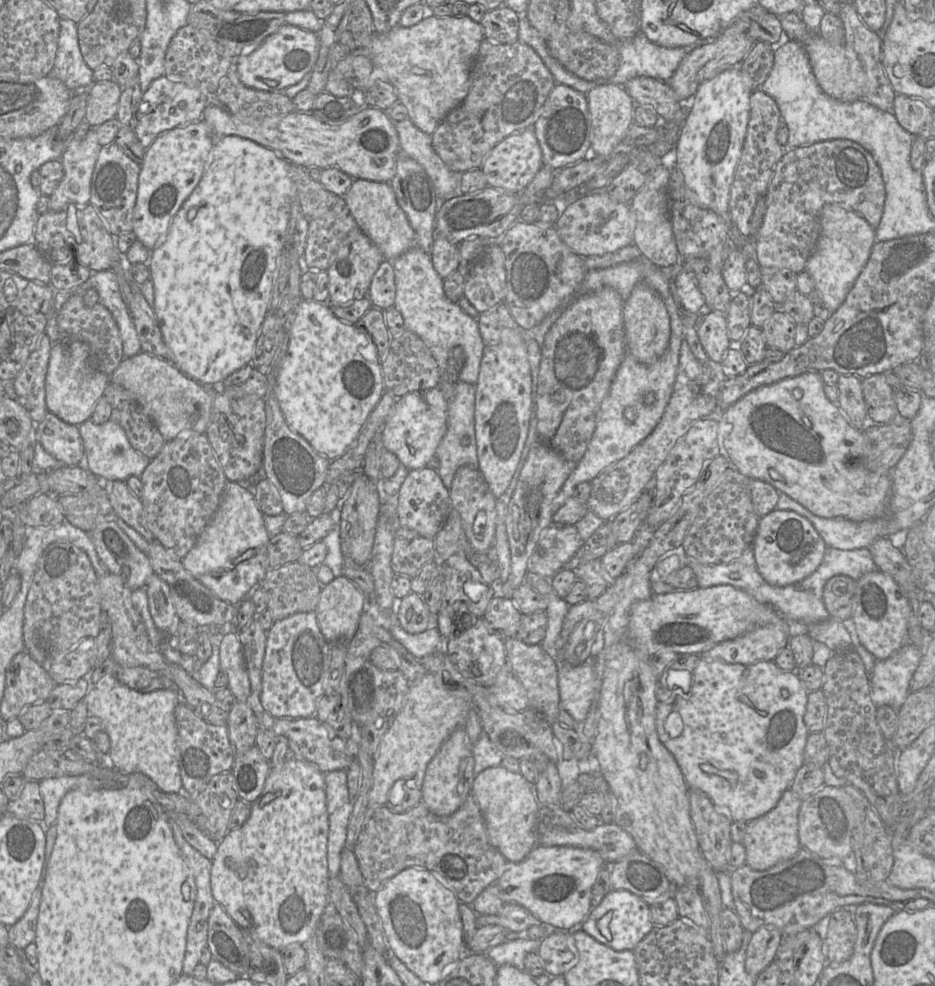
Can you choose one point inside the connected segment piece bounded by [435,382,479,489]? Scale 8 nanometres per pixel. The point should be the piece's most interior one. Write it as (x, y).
(457, 448)

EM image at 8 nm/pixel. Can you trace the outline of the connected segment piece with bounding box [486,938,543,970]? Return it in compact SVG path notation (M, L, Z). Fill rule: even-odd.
M518 938L504 941L486 951L486 955L497 967L502 964L511 964L524 970L524 959L530 952L537 952L543 939Z

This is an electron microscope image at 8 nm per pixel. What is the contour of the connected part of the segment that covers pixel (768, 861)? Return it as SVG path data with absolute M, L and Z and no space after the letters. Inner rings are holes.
M790 788L785 790L776 806L766 814L747 822L742 844L746 850L746 865L764 871L777 863L794 857L802 848L798 837L798 813L802 804Z

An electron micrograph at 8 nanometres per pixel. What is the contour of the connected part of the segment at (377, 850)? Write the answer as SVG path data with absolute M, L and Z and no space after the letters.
M470 793L459 809L447 817L434 815L421 801L404 813L394 813L384 806L369 806L357 837L354 853L357 858L365 886L375 893L390 878L408 867L423 867L441 878L454 892L459 902L471 904L491 883L503 874L507 860L489 842L482 813Z

